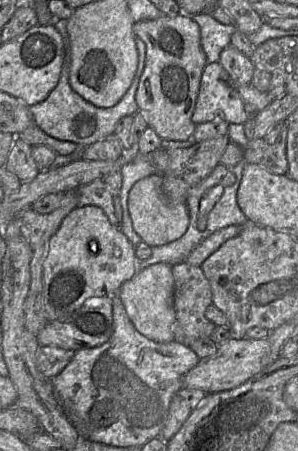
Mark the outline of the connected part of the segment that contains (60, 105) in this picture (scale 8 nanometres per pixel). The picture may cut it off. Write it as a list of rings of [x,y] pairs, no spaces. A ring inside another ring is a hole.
[[[54,18],[52,22],[56,30],[61,34],[64,43],[64,61],[61,68],[60,78],[56,87],[49,96],[39,103],[28,107],[35,122],[49,136],[59,140],[70,141],[78,147],[87,147],[103,137],[114,133],[117,123],[125,116],[135,115],[139,109],[136,102],[136,92],[138,89],[141,75],[145,68],[146,45],[136,36],[135,43],[138,51],[138,67],[134,79],[121,100],[109,108],[99,108],[86,101],[79,94],[74,92],[69,84],[70,69],[70,42],[67,32],[67,19]]]

